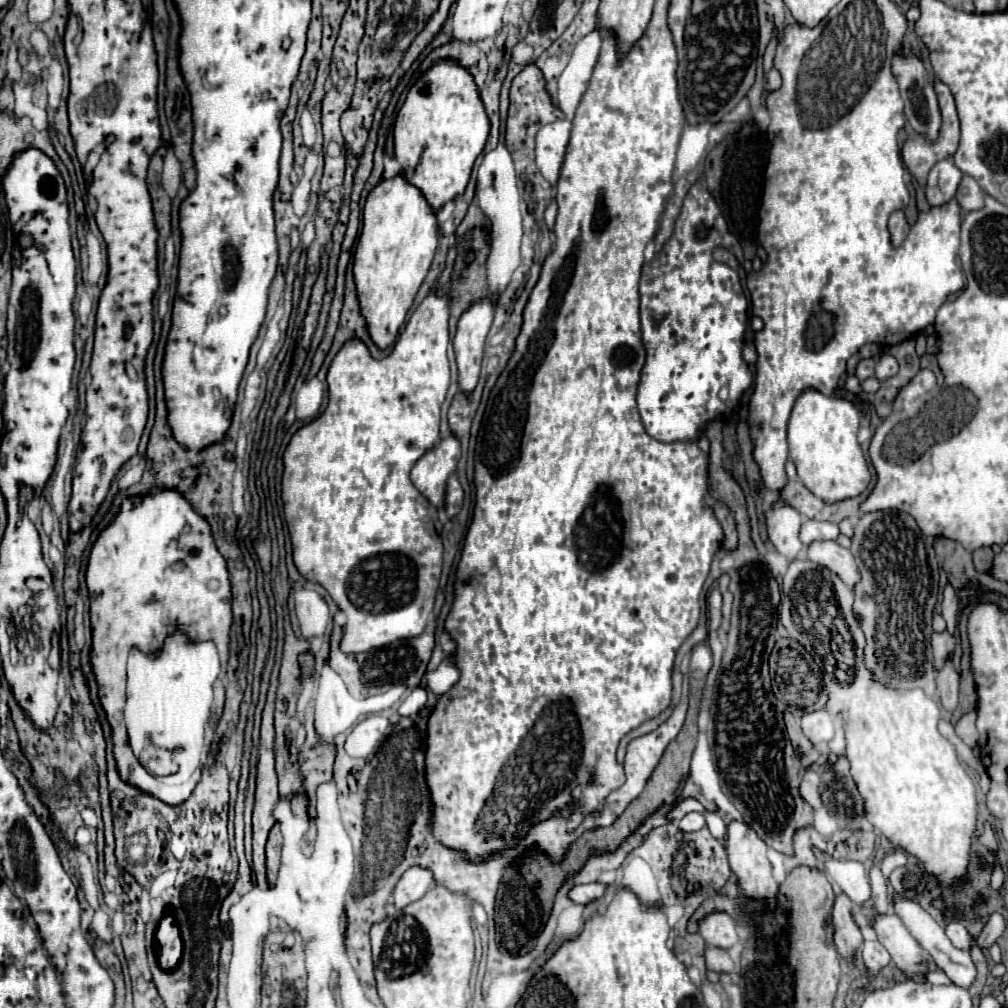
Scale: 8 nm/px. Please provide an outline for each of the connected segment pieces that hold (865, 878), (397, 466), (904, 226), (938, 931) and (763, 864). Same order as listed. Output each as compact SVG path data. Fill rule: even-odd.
M813 849L815 857L823 865L825 873L835 881L835 885L859 907L871 897L869 873L861 861L839 861L821 849Z
M431 289L427 293L427 297L419 303L419 307L413 311L413 315L409 317L403 333L399 335L393 351L387 357L375 359L365 341L361 339L349 339L345 341L345 345L341 347L341 351L335 355L329 373L327 373L327 387L329 387L329 401L325 411L315 417L313 421L309 421L307 425L303 425L289 441L285 455L283 455L283 463L285 463L285 471L283 471L283 511L285 511L285 521L289 527L289 535L291 535L291 543L293 543L293 561L295 567L299 569L299 573L313 581L313 583L321 583L327 593L331 595L331 599L339 605L341 611L345 611L347 615L347 625L345 625L345 633L343 633L343 641L341 641L341 651L343 653L361 653L369 651L369 649L379 649L381 645L391 645L397 640L411 639L421 635L427 627L429 615L433 613L433 603L435 603L435 591L439 587L439 577L441 577L441 563L443 563L443 541L441 541L441 523L437 517L437 509L433 505L429 505L429 501L425 501L425 497L421 497L421 493L413 487L409 473L413 469L413 465L427 453L431 451L437 443L439 443L439 421L441 421L441 405L445 401L449 383L451 383L451 371L449 371L449 359L447 359L447 345L449 345L449 313L451 313L451 303L453 297L449 293L449 289L445 289L443 293L437 293L437 289Z
M901 209L893 211L891 217L889 217L889 229L891 229L891 239L893 239L893 245L899 245L907 233L909 233L909 223L905 219L905 213Z
M895 895L893 913L897 913L897 915L901 917L901 921L905 923L905 927L909 929L909 933L917 939L917 943L919 943L931 957L935 957L935 963L939 963L939 967L945 971L945 975L947 975L955 985L959 985L959 987L963 987L963 989L969 989L969 987L973 985L977 971L975 971L975 963L973 963L969 951L961 951L961 949L953 947L951 941L949 941L947 935L945 935L945 929L943 929L927 911L923 911L915 901L909 901L909 899L901 897L901 895Z
M743 819L731 821L727 825L727 841L725 841L725 849L729 855L729 865L733 869L733 873L739 879L739 885L743 889L745 897L753 897L753 899L765 899L771 905L775 905L775 895L777 895L777 883L773 879L771 873L771 863L767 859L767 843L757 835L757 831L747 825Z

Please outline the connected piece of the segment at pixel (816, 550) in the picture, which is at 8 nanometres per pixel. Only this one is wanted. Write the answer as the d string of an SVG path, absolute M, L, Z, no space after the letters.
M821 541L813 543L807 549L807 555L811 561L817 561L819 565L825 565L829 571L837 573L845 585L851 589L861 581L861 573L857 569L857 563L849 549L843 549L835 541Z

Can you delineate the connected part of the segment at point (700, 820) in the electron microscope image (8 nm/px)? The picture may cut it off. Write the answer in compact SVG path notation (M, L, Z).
M687 813L681 821L679 821L683 831L699 831L705 827L705 815L703 813Z

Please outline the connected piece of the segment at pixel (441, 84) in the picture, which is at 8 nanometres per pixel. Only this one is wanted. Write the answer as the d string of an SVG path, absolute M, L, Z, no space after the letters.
M451 57L435 61L409 89L405 103L397 113L393 135L395 157L403 167L401 173L405 173L405 177L409 177L409 181L413 181L413 185L417 185L425 197L429 197L429 205L433 205L435 211L439 211L445 201L461 195L469 183L473 163L481 155L489 137L489 117L485 113L473 73Z

